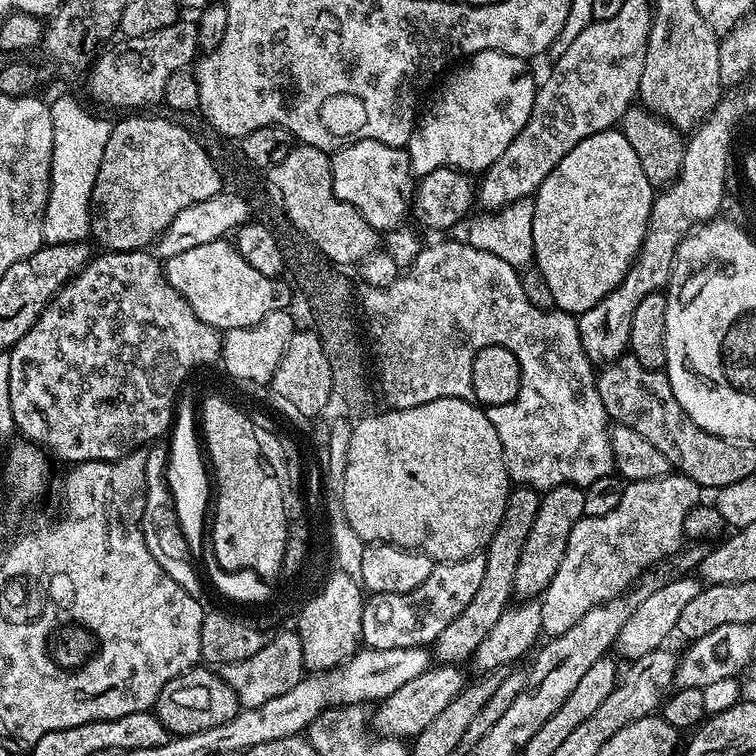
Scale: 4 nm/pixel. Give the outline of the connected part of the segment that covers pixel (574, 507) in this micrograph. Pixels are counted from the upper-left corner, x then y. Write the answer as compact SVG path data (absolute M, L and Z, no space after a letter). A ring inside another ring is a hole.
M574 484L551 488L541 495L538 513L530 526L529 537L523 543L522 555L514 572L513 595L520 600L534 600L543 595L562 564L570 531L585 512L585 494Z

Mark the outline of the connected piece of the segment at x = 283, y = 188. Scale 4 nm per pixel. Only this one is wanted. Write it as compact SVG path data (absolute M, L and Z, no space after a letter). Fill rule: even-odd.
M297 143L295 147L273 166L272 180L270 176L271 187L284 213L325 260L336 266L359 265L360 261L381 247L381 233L372 228L370 222L354 210L354 206L342 202L334 194L329 153L309 144Z

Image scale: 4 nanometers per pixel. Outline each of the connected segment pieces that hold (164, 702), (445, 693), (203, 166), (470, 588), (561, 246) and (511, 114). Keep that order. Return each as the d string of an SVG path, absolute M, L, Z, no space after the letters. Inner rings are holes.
M208 666L189 668L181 676L175 676L170 682L166 682L154 705L156 717L173 737L214 730L214 726L230 722L230 718L234 718L234 714L238 714L240 710L234 690L230 690L228 683Z
M437 663L435 666L430 666L422 674L418 674L418 678L406 682L406 686L394 690L394 694L390 694L385 700L381 700L375 705L375 731L382 736L414 738L422 730L426 730L428 723L444 707L450 706L450 702L454 702L454 698L458 698L458 694L463 690L466 683L463 670L463 667L454 664Z
M128 114L125 120L112 125L110 142L102 154L102 166L98 166L98 178L92 191L91 239L109 252L139 252L147 249L194 202L206 202L222 191L222 173L206 154L203 146L180 124L165 120L163 115Z
M476 552L465 560L449 560L437 563L430 570L430 578L406 594L369 595L362 610L362 641L369 648L398 650L399 648L423 648L435 645L438 634L466 610L470 598L482 586L486 574L484 552Z
M620 130L590 134L590 138L578 142L578 146L574 146L574 150L570 150L554 166L554 170L550 171L534 195L534 267L542 270L546 282L550 285L550 291L554 293L554 302L559 311L579 314L590 310L590 306L598 306L598 302L602 302L602 298L606 298L606 294L610 294L626 278L627 272L640 252L643 236L647 232L653 197L654 186L646 178L646 174L642 170L642 162L638 162L638 154L634 154L634 146L630 146L630 142L626 142L624 133Z
M486 50L467 57L456 67L443 77L444 85L437 90L432 105L419 113L408 139L410 166L417 177L439 168L483 174L518 138L530 110L534 110L538 80L528 69L529 61Z

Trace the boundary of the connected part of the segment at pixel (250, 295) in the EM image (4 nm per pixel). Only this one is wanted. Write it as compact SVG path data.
M227 239L206 242L206 246L194 246L194 250L182 250L182 254L163 261L162 267L168 284L186 298L194 314L217 330L254 326L254 322L262 322L266 314L285 311L293 292L287 279L258 274L258 270L238 254L235 243Z

